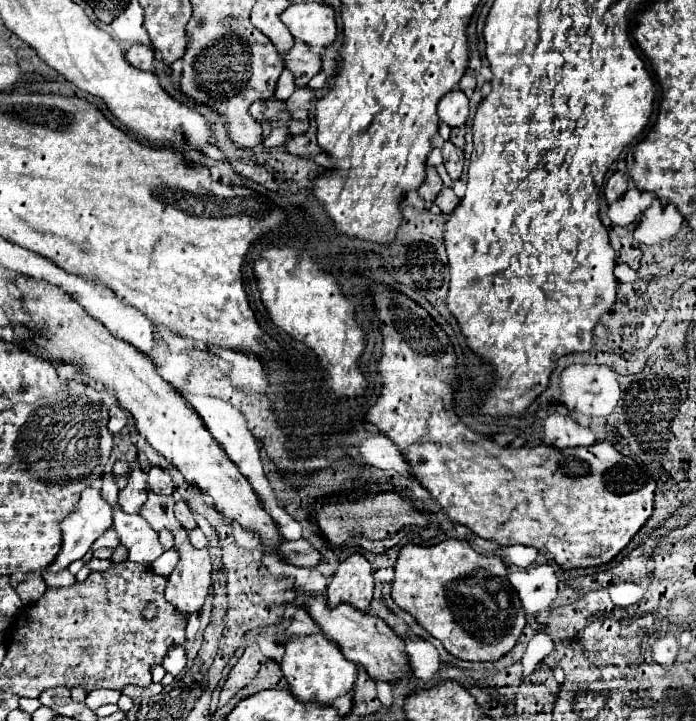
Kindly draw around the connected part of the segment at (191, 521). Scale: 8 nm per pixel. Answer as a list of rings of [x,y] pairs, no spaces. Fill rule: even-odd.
[[[181,500],[181,502],[175,504],[175,518],[177,518],[177,520],[181,522],[181,526],[187,528],[187,530],[191,530],[191,528],[197,526],[197,524],[195,524],[195,518],[193,518],[193,514],[191,514],[191,510],[189,510],[189,506],[187,506],[185,500]]]

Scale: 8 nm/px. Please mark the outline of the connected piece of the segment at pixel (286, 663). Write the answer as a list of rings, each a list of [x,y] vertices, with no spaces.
[[[309,634],[309,636],[293,636],[285,642],[285,654],[283,654],[283,660],[281,660],[281,670],[283,670],[283,676],[285,680],[289,682],[289,688],[291,688],[291,694],[301,700],[301,702],[313,702],[317,700],[319,704],[331,704],[335,698],[347,694],[355,680],[357,680],[357,666],[349,660],[343,658],[339,646],[331,640],[327,640],[323,634]]]

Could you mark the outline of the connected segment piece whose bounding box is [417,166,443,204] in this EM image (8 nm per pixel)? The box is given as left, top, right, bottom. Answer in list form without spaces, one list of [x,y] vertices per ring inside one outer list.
[[[427,168],[427,176],[425,176],[425,180],[423,180],[423,184],[419,186],[419,196],[427,202],[427,204],[431,204],[433,200],[435,200],[435,196],[439,194],[439,190],[443,188],[443,182],[441,182],[441,178],[439,178],[439,174],[435,172],[435,168]]]

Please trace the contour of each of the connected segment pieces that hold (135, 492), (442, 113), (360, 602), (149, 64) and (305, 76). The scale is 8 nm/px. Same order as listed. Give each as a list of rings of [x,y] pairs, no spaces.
[[[131,466],[127,472],[127,486],[119,490],[119,506],[129,514],[137,514],[143,500],[147,500],[147,476],[139,466]]]
[[[453,90],[439,100],[437,114],[449,126],[463,126],[469,116],[469,98],[461,90]]]
[[[359,552],[345,558],[337,572],[329,578],[327,604],[337,606],[347,602],[359,610],[367,610],[373,598],[373,570],[367,558]]]
[[[131,46],[125,52],[125,58],[133,66],[139,66],[139,70],[153,70],[153,48],[149,46]]]
[[[295,42],[287,54],[287,68],[293,72],[295,84],[305,86],[321,70],[321,56],[313,54],[309,46],[303,46],[303,42]]]

